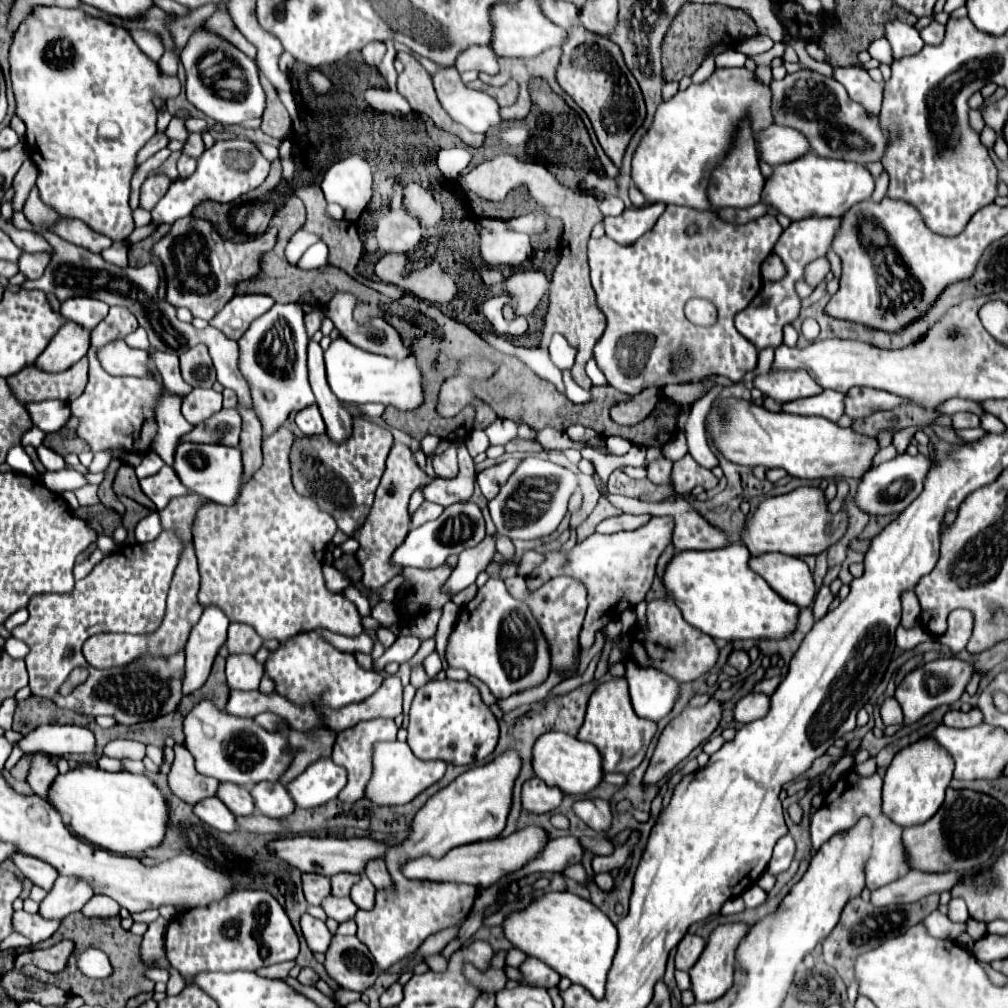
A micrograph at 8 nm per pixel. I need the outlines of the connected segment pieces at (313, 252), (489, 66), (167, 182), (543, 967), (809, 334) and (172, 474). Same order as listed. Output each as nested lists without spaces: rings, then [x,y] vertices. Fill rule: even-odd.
[[[322,241],[314,243],[298,261],[300,269],[316,269],[324,265],[328,265],[328,247]]]
[[[478,45],[466,49],[464,53],[458,55],[456,69],[460,73],[476,69],[476,71],[484,71],[490,75],[496,75],[500,71],[498,57],[496,57],[496,53],[492,53],[492,47],[478,47]]]
[[[166,173],[148,177],[140,191],[140,207],[146,211],[152,211],[156,207],[156,203],[164,197],[164,193],[168,191],[170,185],[172,185],[172,179]]]
[[[528,957],[524,961],[524,965],[520,967],[520,971],[524,973],[524,983],[528,983],[528,985],[550,989],[550,987],[556,987],[560,981],[560,975],[536,957]]]
[[[806,319],[801,327],[803,336],[807,339],[814,339],[820,333],[820,326],[813,319]]]
[[[166,465],[156,475],[140,479],[140,487],[158,509],[164,509],[164,505],[168,505],[168,501],[174,497],[188,495],[188,489],[180,483],[176,471]]]

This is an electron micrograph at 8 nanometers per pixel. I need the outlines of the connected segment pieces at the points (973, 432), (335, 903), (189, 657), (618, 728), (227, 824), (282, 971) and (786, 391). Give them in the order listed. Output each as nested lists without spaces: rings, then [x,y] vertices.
[[[976,427],[976,429],[958,429],[958,431],[956,431],[956,435],[958,435],[962,441],[970,443],[970,441],[978,441],[980,437],[984,437],[984,435],[986,435],[986,431],[984,431],[984,429],[980,429],[980,427]]]
[[[328,895],[324,899],[322,907],[324,907],[326,915],[330,919],[336,919],[338,923],[354,919],[356,917],[356,911],[358,911],[358,907],[352,903],[352,899],[338,899],[338,897],[332,897],[332,895]]]
[[[212,605],[204,609],[198,625],[194,625],[190,631],[190,637],[186,641],[186,679],[182,687],[184,695],[194,693],[206,683],[216,653],[224,659],[228,657],[228,649],[224,645],[228,625],[230,621],[226,613],[220,607]]]
[[[612,679],[612,681],[600,683],[596,691],[592,693],[588,701],[586,719],[584,719],[584,725],[580,727],[578,739],[584,739],[600,749],[604,757],[602,767],[606,773],[626,773],[628,775],[632,769],[636,769],[644,761],[650,741],[656,735],[656,729],[658,729],[656,723],[648,719],[640,719],[634,713],[626,679]]]
[[[210,797],[210,799],[204,799],[204,801],[196,803],[194,813],[196,813],[204,823],[208,823],[210,827],[214,827],[214,829],[218,829],[218,831],[226,831],[226,833],[238,831],[234,813],[232,813],[218,797]]]
[[[294,961],[276,963],[276,965],[270,965],[270,967],[262,967],[262,969],[258,969],[258,975],[272,977],[272,979],[286,979],[286,977],[288,977],[288,971],[290,971],[292,967],[294,967]]]
[[[778,371],[758,375],[754,379],[754,387],[778,403],[812,397],[822,391],[822,387],[816,381],[812,381],[812,377],[806,371]]]

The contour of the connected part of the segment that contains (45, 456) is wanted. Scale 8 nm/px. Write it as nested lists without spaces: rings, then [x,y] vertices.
[[[40,445],[36,451],[38,451],[38,457],[40,457],[42,465],[48,471],[62,471],[62,469],[66,469],[66,461],[58,453],[54,453],[52,449],[48,449],[46,445]]]

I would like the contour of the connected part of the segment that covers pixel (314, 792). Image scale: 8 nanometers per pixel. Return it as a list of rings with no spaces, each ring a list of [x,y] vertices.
[[[320,757],[286,789],[298,807],[312,809],[336,799],[346,781],[348,773],[344,767],[336,765],[332,757]]]

